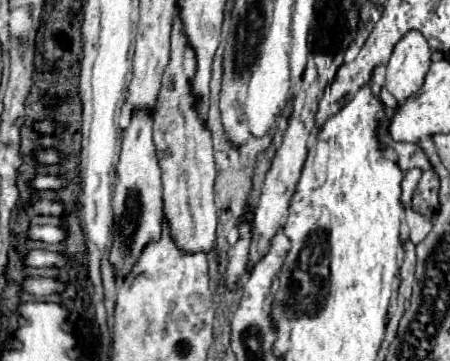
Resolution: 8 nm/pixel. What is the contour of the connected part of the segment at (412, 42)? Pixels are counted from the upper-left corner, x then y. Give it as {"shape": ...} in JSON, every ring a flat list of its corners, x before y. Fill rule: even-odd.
{"shape":[[408,31,392,51,392,57,386,65,386,89,396,97,396,101,404,101,420,89,424,77,430,67,430,47,420,31]]}

